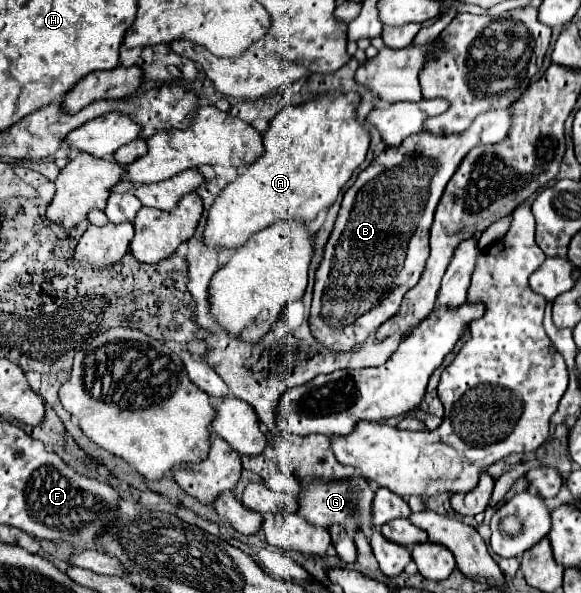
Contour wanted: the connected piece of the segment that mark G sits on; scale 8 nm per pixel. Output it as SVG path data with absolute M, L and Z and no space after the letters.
M353 475L353 477L345 479L345 481L335 481L335 479L323 481L323 479L315 479L309 485L301 485L301 491L297 495L297 501L299 501L297 515L301 515L311 525L317 525L317 527L323 527L323 529L329 529L331 525L339 525L351 537L357 531L363 531L365 537L371 539L371 533L373 533L371 501L373 501L377 489L379 489L377 483L369 483L361 475Z

